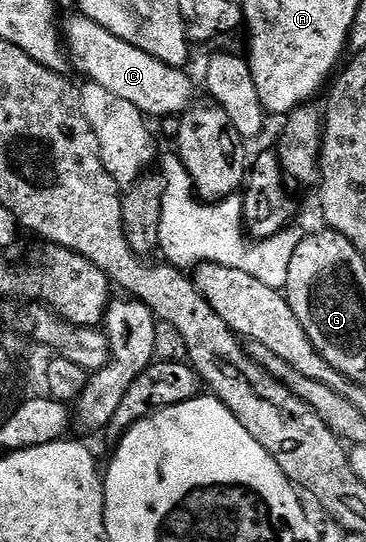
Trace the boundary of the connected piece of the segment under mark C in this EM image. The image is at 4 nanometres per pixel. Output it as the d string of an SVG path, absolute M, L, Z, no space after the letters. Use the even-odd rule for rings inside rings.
M75 16L65 25L63 22L62 37L71 60L72 57L76 60L77 67L88 76L85 78L91 84L114 91L118 99L134 103L134 107L138 107L141 113L154 119L183 114L193 104L192 81L184 69L175 69L146 55L146 51L138 51L138 47L118 39L106 31L106 27L94 23L89 17Z

